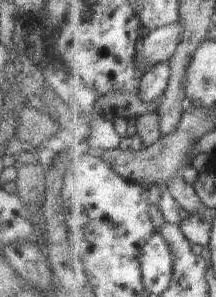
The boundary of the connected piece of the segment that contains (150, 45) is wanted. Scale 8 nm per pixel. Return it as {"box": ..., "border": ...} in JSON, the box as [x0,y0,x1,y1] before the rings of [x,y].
{"box":[138,21,186,73],"border":[[[181,21],[160,27],[146,36],[138,58],[138,66],[143,73],[149,71],[152,65],[155,67],[161,62],[168,62],[177,53],[185,30],[186,26]]]}

